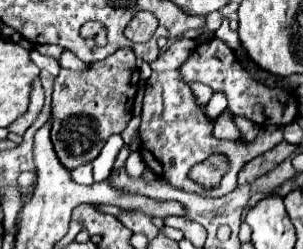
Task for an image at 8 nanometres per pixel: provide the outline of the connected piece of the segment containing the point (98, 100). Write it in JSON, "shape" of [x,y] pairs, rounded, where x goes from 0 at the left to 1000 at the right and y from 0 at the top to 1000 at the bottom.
{"shape":[[[399,193],[353,241],[314,249],[287,289],[201,273],[172,373],[168,570],[195,651],[228,691],[267,659],[307,651],[353,554],[413,522],[432,482],[452,329],[459,281],[446,265],[446,217],[426,193]]]}

